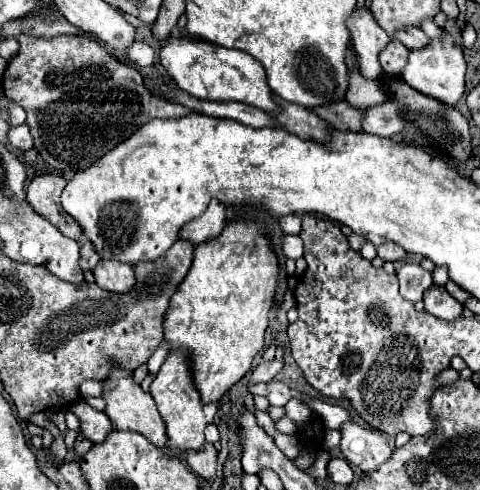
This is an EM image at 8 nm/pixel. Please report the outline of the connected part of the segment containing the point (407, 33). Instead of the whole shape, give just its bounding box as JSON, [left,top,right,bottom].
[396,27,430,49]

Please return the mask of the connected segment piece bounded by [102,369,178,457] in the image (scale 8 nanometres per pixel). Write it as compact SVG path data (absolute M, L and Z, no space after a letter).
M112 369L110 377L104 381L104 401L106 401L106 415L110 417L114 429L118 431L136 431L140 435L144 435L154 447L162 449L168 457L178 457L178 453L174 453L174 449L170 449L166 445L166 427L164 421L156 409L156 403L152 399L150 393L144 393L140 385L134 385L132 379L132 371L126 369Z

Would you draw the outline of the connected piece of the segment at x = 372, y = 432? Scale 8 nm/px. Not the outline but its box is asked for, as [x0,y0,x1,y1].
[340,421,392,473]

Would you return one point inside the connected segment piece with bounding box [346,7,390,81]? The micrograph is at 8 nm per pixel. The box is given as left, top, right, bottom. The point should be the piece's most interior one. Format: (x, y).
(369, 38)

